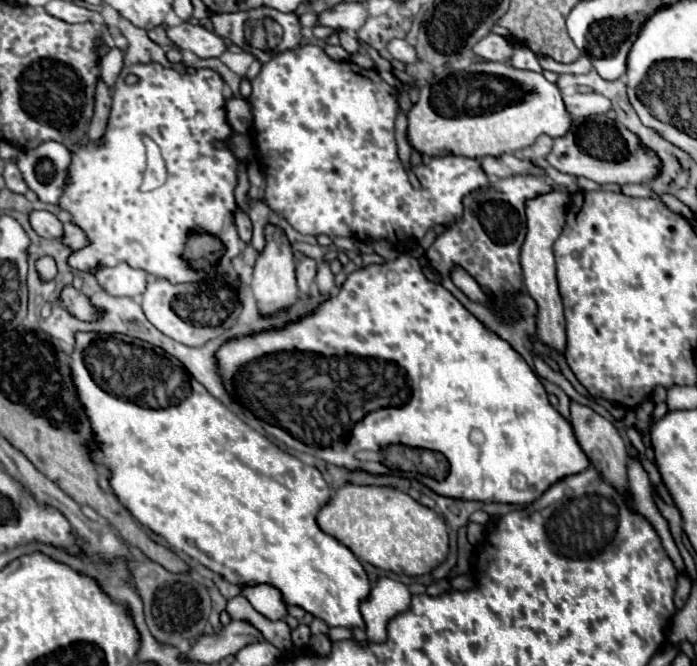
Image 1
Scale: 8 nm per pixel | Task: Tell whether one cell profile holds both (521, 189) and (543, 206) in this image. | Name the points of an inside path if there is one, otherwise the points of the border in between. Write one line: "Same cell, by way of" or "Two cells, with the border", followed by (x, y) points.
Two cells, with the border (524, 284), (520, 253), (527, 237), (527, 202), (543, 194), (550, 194), (557, 188)

